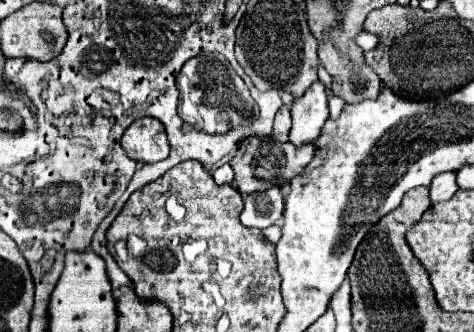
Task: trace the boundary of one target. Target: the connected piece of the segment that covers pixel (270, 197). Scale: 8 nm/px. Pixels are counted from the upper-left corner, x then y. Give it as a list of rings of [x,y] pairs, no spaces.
[[[270,187],[260,195],[244,195],[242,199],[244,211],[240,213],[240,221],[246,227],[266,229],[284,215],[284,199],[278,187]]]

